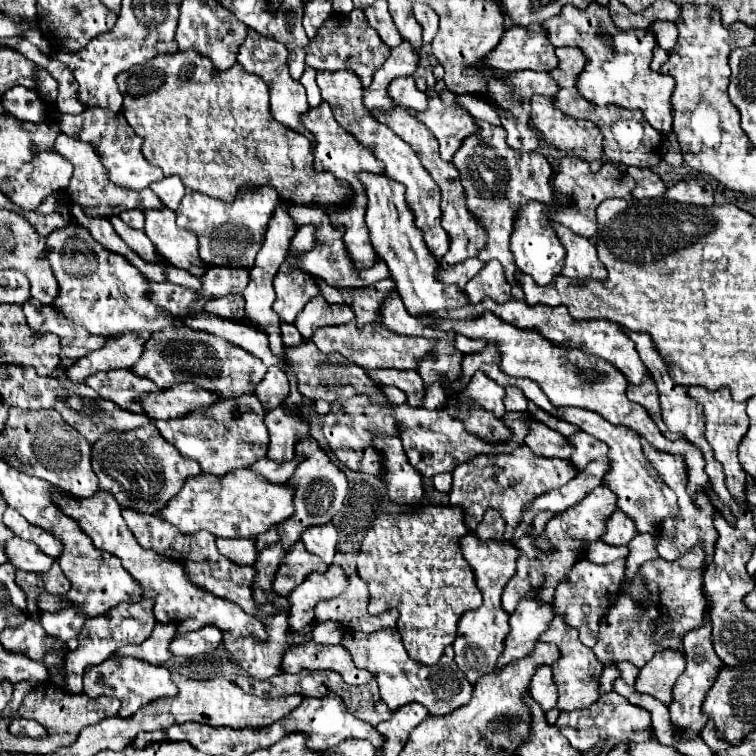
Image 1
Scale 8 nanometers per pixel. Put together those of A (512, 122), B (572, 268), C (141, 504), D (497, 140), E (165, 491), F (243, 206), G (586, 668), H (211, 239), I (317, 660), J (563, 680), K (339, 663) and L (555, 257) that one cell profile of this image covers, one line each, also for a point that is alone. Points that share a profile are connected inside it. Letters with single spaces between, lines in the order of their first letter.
A
B
C E
D
F H
G J
I K
L

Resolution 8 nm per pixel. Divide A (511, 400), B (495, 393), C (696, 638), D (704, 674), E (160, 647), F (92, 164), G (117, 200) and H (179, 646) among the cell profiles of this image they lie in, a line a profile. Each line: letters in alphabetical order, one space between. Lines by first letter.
A
B
C D
E
F G
H

